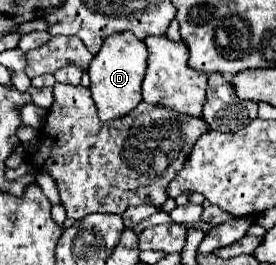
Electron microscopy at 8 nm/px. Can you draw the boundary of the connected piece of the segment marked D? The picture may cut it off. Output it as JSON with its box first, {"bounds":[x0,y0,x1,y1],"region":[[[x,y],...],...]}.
{"bounds":[89,32,147,122],"region":[[[119,32],[107,38],[103,48],[89,64],[89,78],[91,78],[91,94],[95,106],[99,110],[99,118],[103,122],[121,118],[129,114],[141,102],[141,82],[147,68],[147,48],[145,42],[139,40],[131,32]]]}

